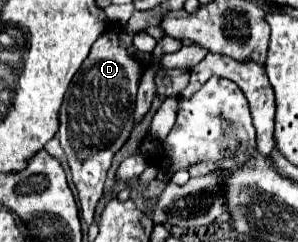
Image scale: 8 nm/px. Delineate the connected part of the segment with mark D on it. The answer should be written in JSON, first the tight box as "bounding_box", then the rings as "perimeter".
{"bounding_box":[57,25,141,225],"perimeter":[[[113,25],[93,43],[89,57],[75,73],[59,111],[57,137],[61,139],[61,147],[67,155],[79,197],[81,217],[87,225],[93,223],[95,207],[103,195],[103,183],[111,167],[111,159],[133,131],[131,115],[135,109],[141,65],[119,47],[119,31],[121,29]]]}

